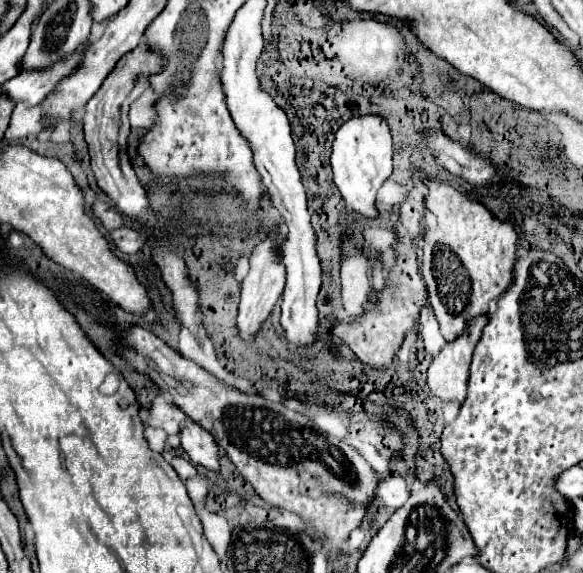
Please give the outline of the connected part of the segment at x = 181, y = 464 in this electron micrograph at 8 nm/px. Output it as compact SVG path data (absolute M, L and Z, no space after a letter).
M175 456L171 460L171 465L182 480L194 476L197 472L195 466L188 459L182 456Z

